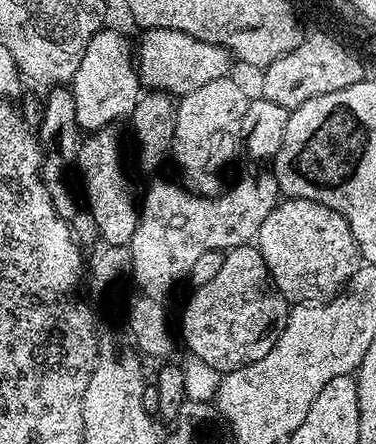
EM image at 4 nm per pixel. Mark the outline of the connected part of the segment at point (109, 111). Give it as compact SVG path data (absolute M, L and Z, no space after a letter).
M108 28L100 30L88 44L80 66L70 81L74 121L81 130L98 130L122 116L133 115L142 95L142 83L134 67L132 44Z

